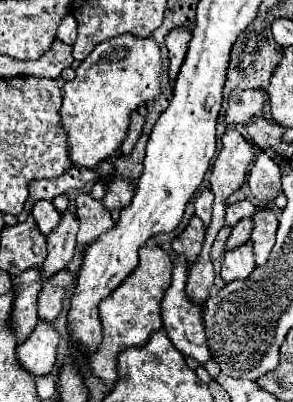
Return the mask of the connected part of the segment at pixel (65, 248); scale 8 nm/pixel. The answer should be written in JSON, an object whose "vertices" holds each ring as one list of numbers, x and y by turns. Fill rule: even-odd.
{"vertices":[[66,211,62,215,60,225,48,235,48,257,42,263,44,277,52,277,70,263,76,249,76,233,78,233,78,217,76,213]]}

